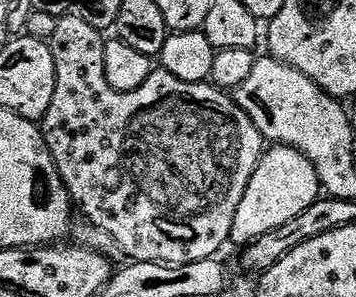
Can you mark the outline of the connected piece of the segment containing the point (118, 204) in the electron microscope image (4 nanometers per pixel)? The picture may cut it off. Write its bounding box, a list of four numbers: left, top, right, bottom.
[40,16,264,265]

